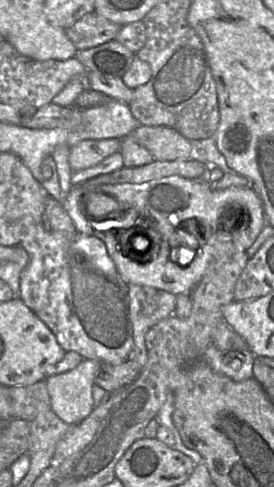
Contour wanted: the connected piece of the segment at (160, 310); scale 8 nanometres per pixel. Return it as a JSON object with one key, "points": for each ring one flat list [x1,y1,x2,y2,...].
{"points":[[129,284,128,289,134,344,127,360,144,367,148,361,145,335,158,322,174,314,177,296,164,290,137,284]]}

